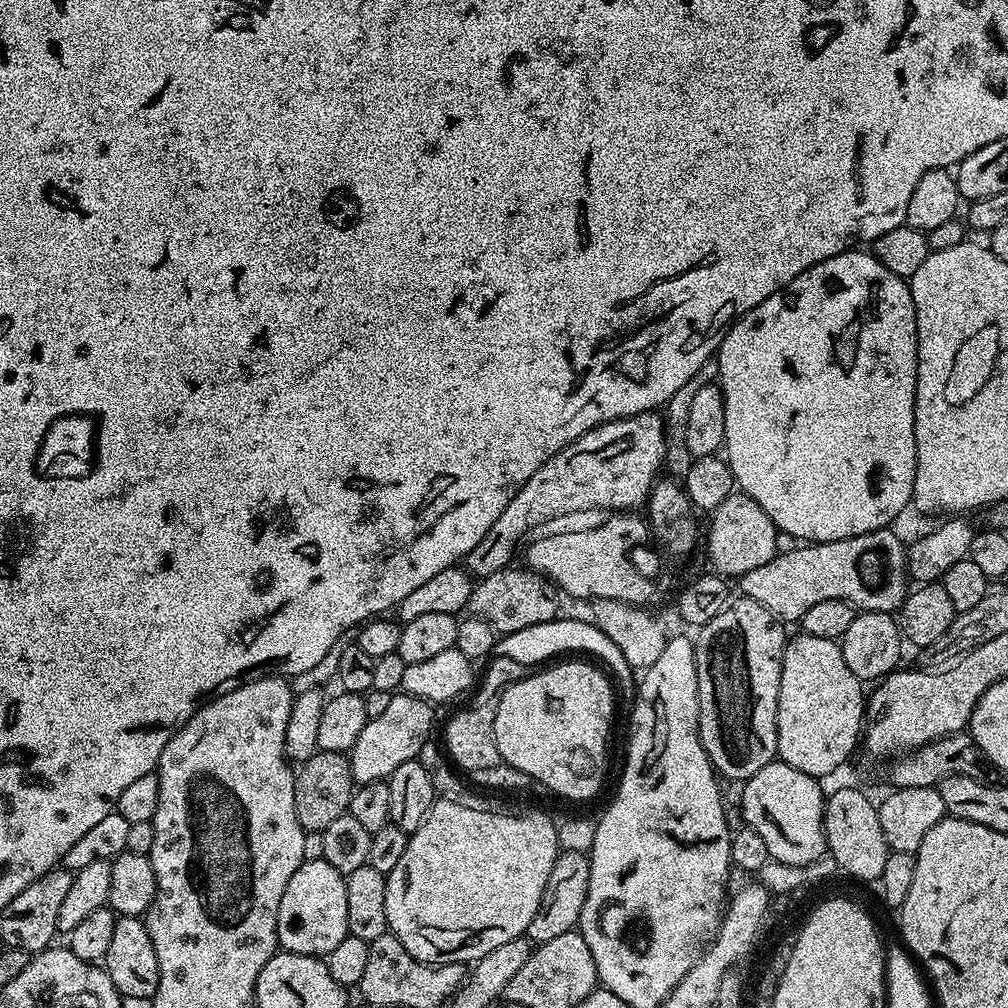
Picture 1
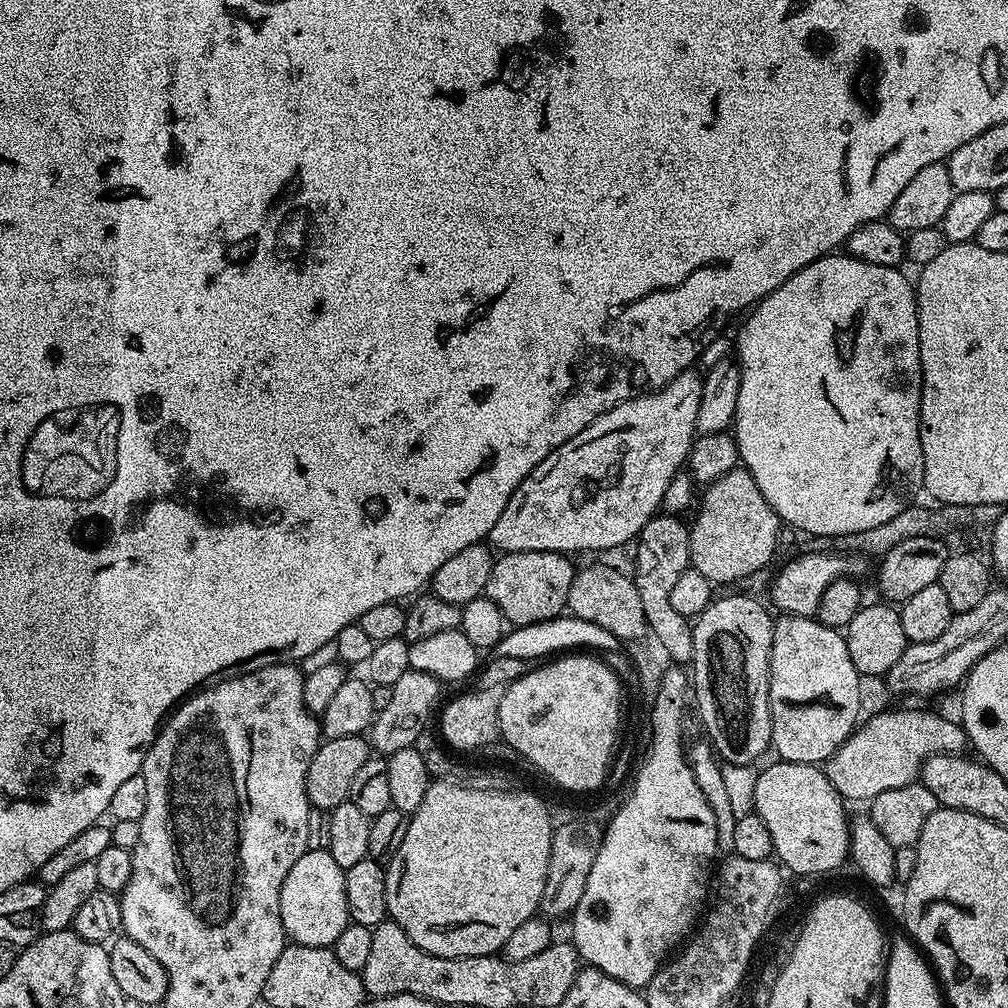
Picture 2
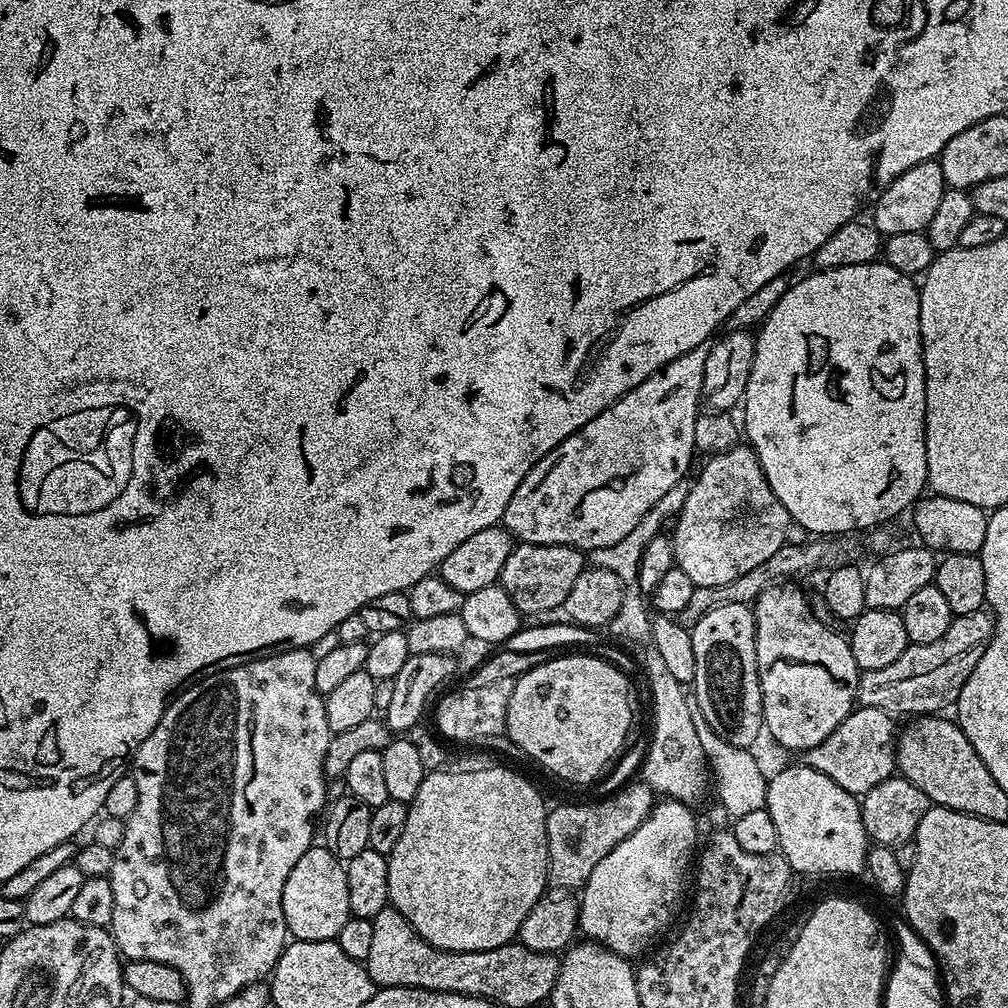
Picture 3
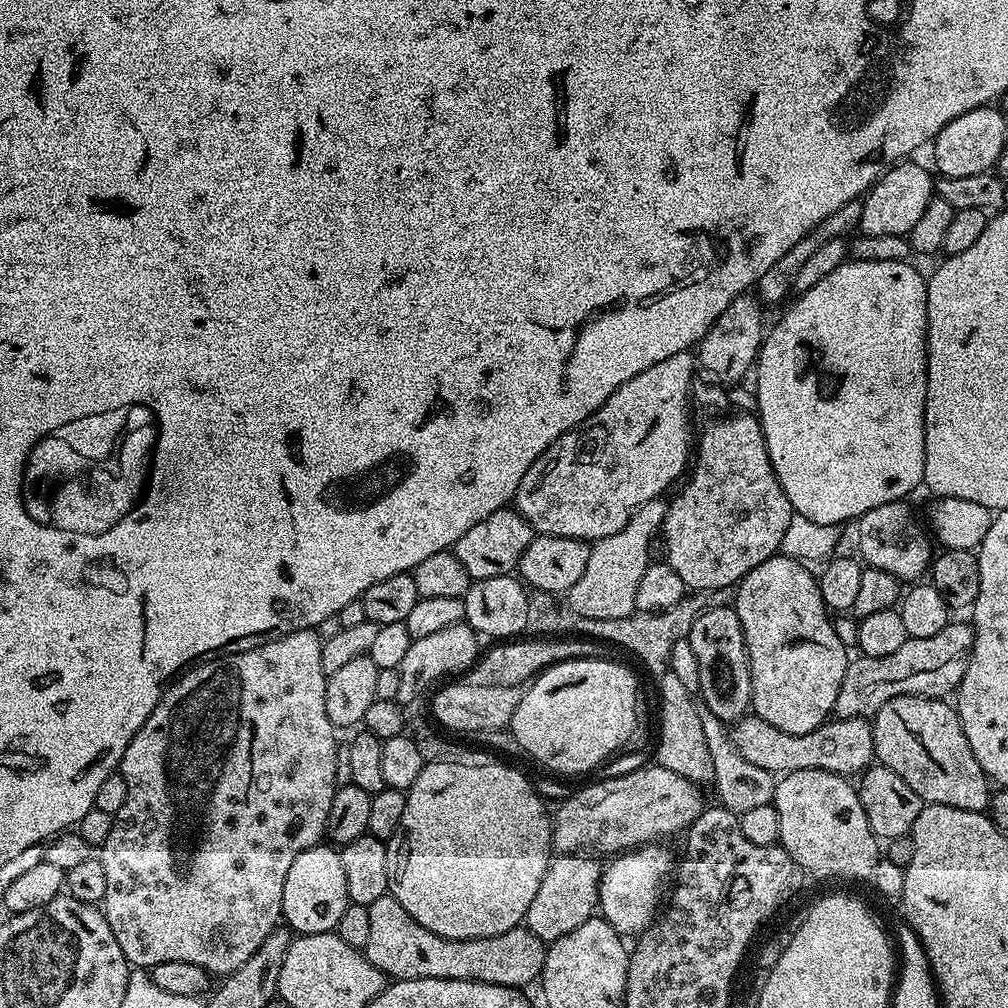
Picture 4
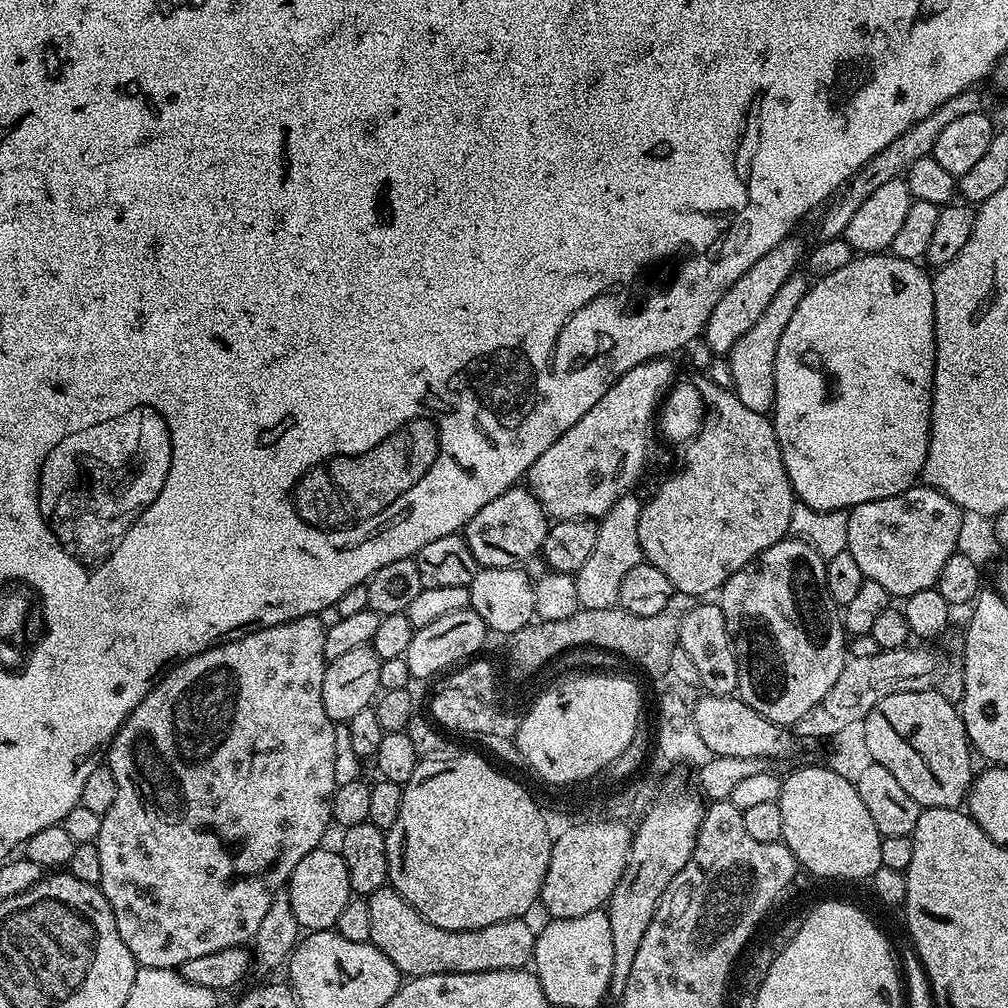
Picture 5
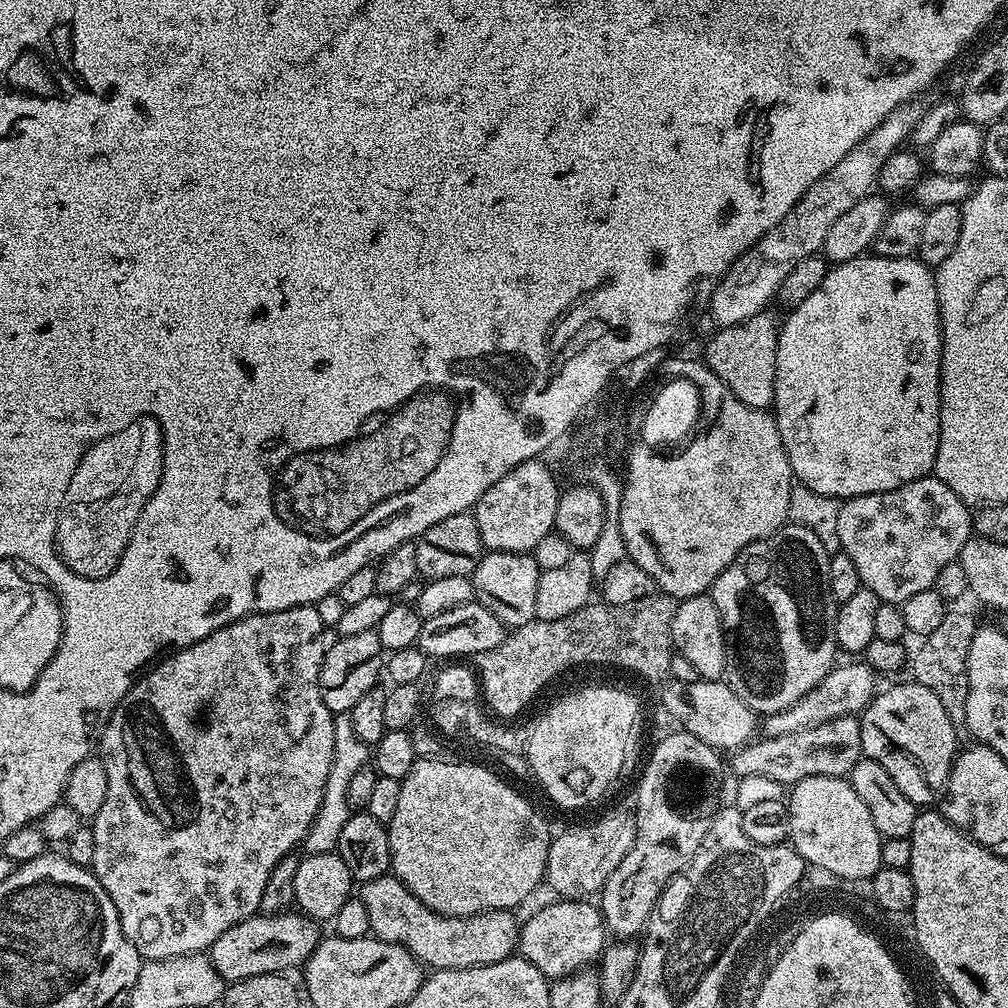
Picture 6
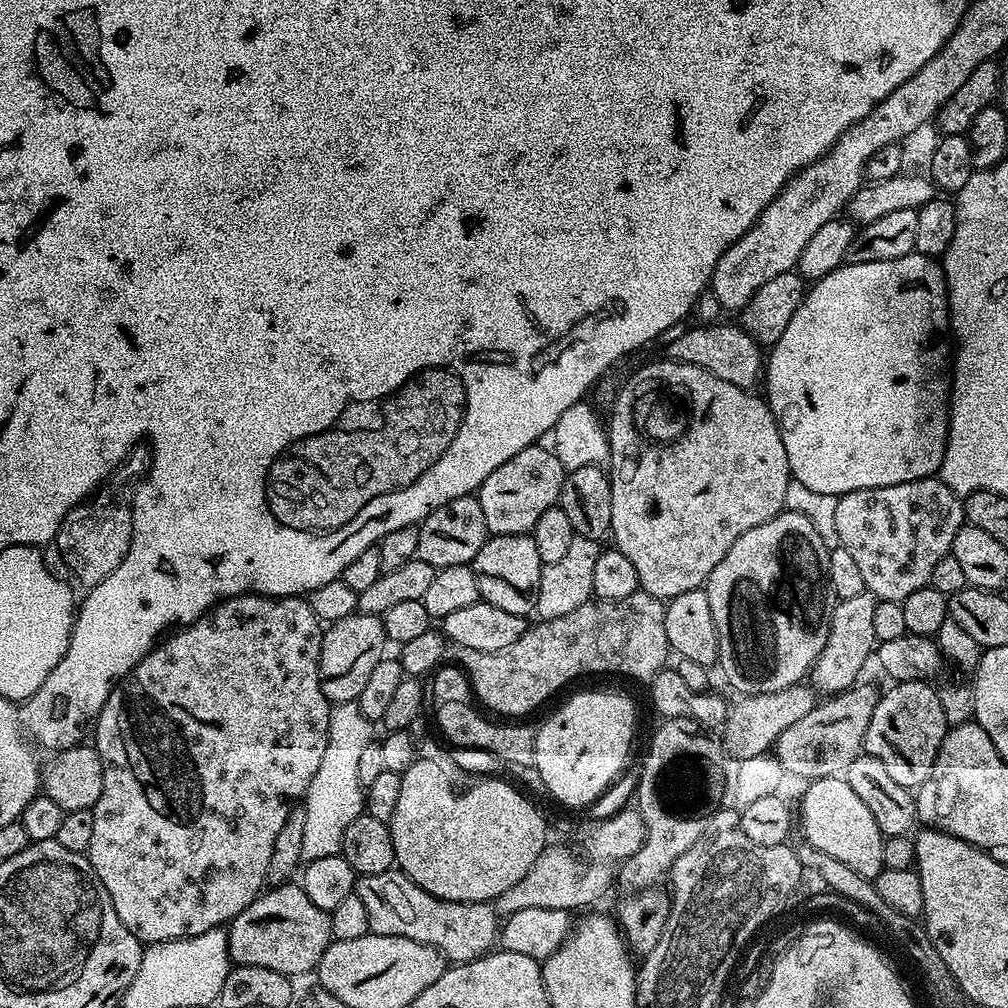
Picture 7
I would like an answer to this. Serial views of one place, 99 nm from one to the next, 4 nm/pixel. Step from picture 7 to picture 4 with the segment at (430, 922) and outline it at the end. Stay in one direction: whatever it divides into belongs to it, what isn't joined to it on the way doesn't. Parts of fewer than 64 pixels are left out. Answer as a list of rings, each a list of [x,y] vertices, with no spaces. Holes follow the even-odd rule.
[[[390,894],[378,898],[378,902],[368,905],[370,914],[370,935],[366,938],[366,946],[362,949],[365,958],[371,962],[385,977],[393,981],[417,980],[418,978],[446,978],[447,980],[473,980],[483,984],[497,984],[517,990],[527,989],[527,984],[535,985],[540,978],[544,965],[545,941],[539,940],[527,926],[511,928],[506,934],[498,934],[490,938],[477,940],[447,940],[414,922],[406,910],[402,910],[402,902],[398,902]]]

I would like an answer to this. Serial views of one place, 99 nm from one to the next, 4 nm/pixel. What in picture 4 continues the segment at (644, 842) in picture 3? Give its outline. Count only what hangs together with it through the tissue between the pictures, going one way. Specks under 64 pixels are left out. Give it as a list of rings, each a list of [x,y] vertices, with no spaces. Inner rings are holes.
[[[641,846],[635,850],[629,850],[617,855],[612,865],[603,869],[600,877],[600,903],[599,915],[603,916],[621,937],[639,937],[641,932],[657,919],[660,904],[660,891],[664,888],[664,879],[673,875],[674,860],[672,864],[672,852],[668,848],[656,848],[660,846]]]

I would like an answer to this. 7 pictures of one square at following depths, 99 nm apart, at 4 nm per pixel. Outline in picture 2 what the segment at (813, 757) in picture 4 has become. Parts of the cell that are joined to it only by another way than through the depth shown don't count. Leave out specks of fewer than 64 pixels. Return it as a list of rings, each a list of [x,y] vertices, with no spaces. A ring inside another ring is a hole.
[[[880,712],[866,720],[856,731],[850,733],[846,742],[842,742],[842,746],[838,746],[833,756],[822,765],[826,778],[834,786],[840,799],[845,802],[870,802],[886,790],[898,790],[898,786],[917,783],[921,779],[925,762],[931,756],[954,756],[963,753],[969,747],[968,736],[959,719],[947,720],[936,712]]]

